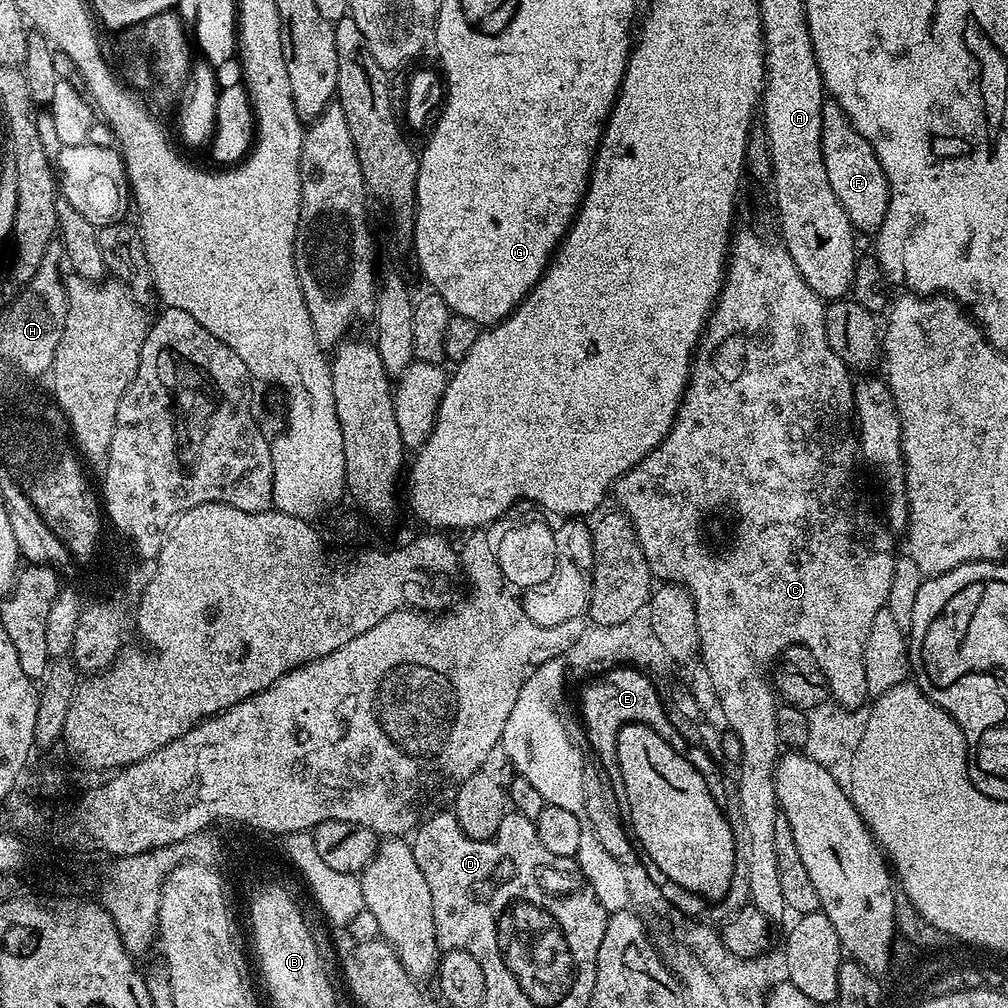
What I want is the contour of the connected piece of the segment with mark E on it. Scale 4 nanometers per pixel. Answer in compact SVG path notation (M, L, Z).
M627 666L614 668L599 678L585 683L588 685L580 692L580 716L584 719L585 730L588 731L588 744L592 747L593 754L597 756L593 757L610 782L614 798L618 798L621 802L626 801L626 785L622 782L622 770L618 766L616 753L616 739L620 728L624 724L644 724L645 727L654 730L654 734L670 742L670 746L674 746L674 750L678 750L678 754L685 756L690 766L694 766L694 770L702 774L708 793L715 798L717 804L727 805L730 797L728 788L724 785L724 772L720 769L721 761L713 758L701 745L686 742L686 738L682 738L682 734L674 730L668 717L668 708L660 701L660 692L656 689L655 683L657 684L657 681L647 671Z

